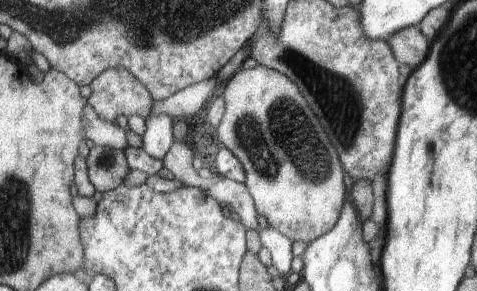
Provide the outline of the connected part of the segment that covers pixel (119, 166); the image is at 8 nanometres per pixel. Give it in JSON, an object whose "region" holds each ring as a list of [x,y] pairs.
{"region":[[[100,145],[89,149],[85,158],[88,180],[93,188],[101,193],[104,190],[112,191],[128,174],[126,152]]]}

